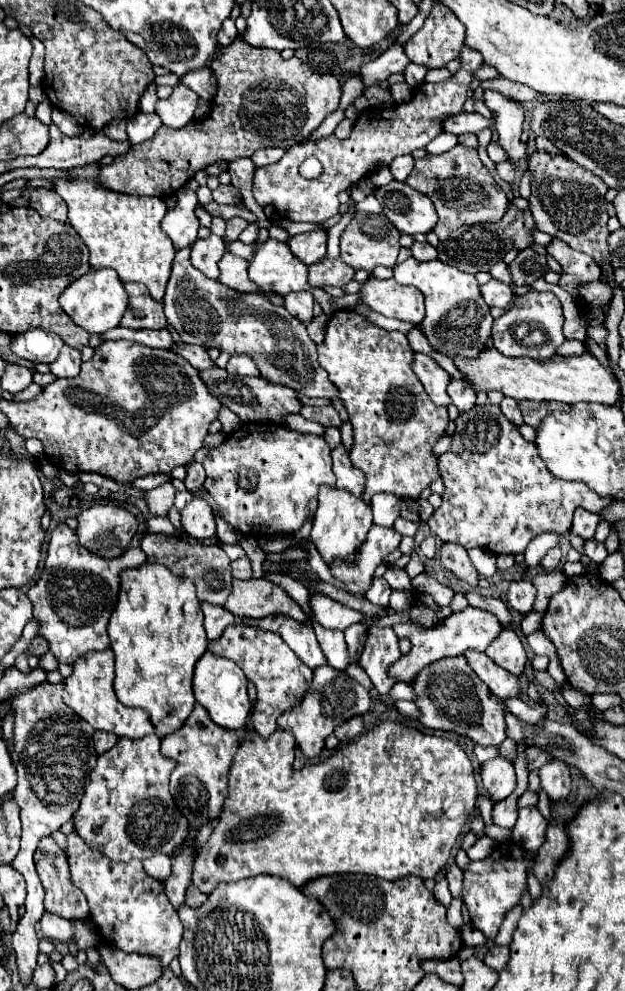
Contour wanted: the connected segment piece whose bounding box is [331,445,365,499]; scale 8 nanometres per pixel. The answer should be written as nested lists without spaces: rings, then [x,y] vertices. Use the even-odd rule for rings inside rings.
[[[343,445],[333,449],[331,455],[333,455],[333,471],[337,475],[337,487],[349,491],[357,499],[363,499],[365,475],[359,469],[353,469],[349,453],[343,449]]]

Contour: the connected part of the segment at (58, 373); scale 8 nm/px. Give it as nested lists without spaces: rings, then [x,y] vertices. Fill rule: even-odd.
[[[63,347],[61,349],[61,355],[57,357],[57,361],[53,361],[49,365],[51,373],[55,377],[77,377],[79,369],[81,369],[81,351],[73,349],[73,347]]]

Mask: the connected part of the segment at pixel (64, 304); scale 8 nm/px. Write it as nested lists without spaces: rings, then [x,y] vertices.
[[[97,269],[93,273],[79,277],[77,281],[73,281],[59,295],[59,305],[77,327],[85,329],[87,333],[105,333],[119,325],[121,315],[127,309],[127,299],[129,297],[123,289],[123,283],[117,279],[117,273],[111,269]]]

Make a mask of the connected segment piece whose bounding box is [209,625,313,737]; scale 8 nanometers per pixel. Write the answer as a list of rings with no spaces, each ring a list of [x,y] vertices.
[[[231,625],[221,639],[209,641],[209,651],[235,661],[243,669],[245,677],[255,683],[257,703],[253,709],[253,725],[261,737],[269,737],[271,733],[275,733],[277,717],[301,703],[303,695],[311,687],[313,669],[309,669],[277,633],[247,625]]]

